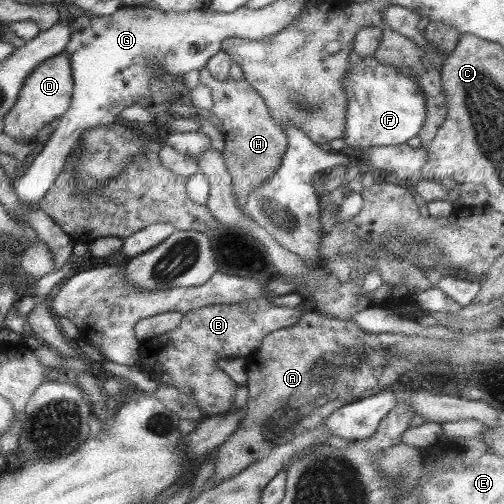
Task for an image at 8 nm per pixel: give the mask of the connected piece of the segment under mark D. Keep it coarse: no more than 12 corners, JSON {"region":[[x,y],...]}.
{"region":[[65,50],[37,64],[1,119],[17,144],[69,106]]}

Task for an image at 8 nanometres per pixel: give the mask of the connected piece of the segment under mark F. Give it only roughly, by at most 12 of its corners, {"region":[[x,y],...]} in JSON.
{"region":[[367,55],[349,66],[342,135],[364,150],[422,128],[415,79]]}

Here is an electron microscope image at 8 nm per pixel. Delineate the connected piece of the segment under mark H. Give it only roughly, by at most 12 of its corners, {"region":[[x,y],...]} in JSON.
{"region":[[205,67],[239,206],[279,167],[286,137],[243,77]]}

